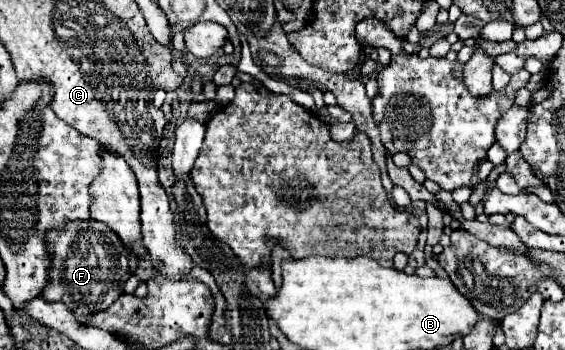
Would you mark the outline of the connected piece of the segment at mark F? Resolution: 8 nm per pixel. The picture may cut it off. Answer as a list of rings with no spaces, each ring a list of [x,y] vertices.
[[[71,221],[63,229],[47,231],[47,253],[51,255],[49,283],[39,297],[43,301],[61,301],[81,323],[83,315],[105,311],[119,295],[125,281],[135,273],[139,257],[123,247],[123,241],[107,225],[97,221]]]

